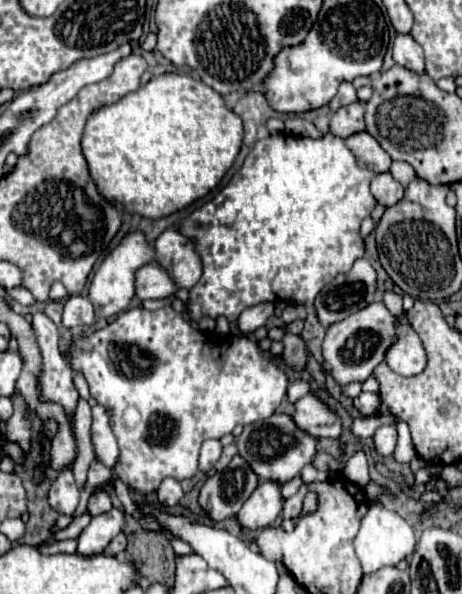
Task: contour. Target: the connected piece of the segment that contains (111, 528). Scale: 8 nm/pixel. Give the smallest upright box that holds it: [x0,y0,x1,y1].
[78,507,126,555]

